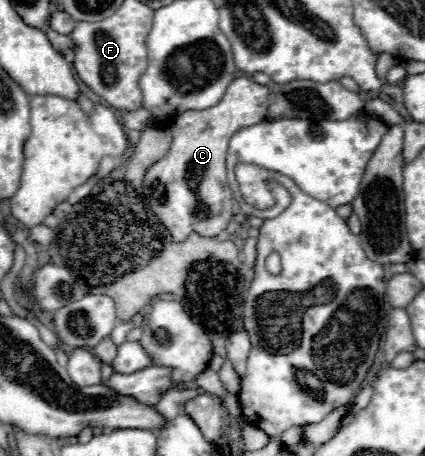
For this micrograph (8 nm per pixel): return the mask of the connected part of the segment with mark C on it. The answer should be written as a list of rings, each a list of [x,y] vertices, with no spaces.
[[[240,76],[228,88],[224,98],[206,110],[188,110],[174,118],[174,140],[164,158],[152,164],[144,176],[144,196],[152,212],[170,230],[176,242],[188,238],[194,230],[200,236],[218,236],[232,218],[232,190],[226,180],[226,150],[230,136],[266,118],[268,86]]]

